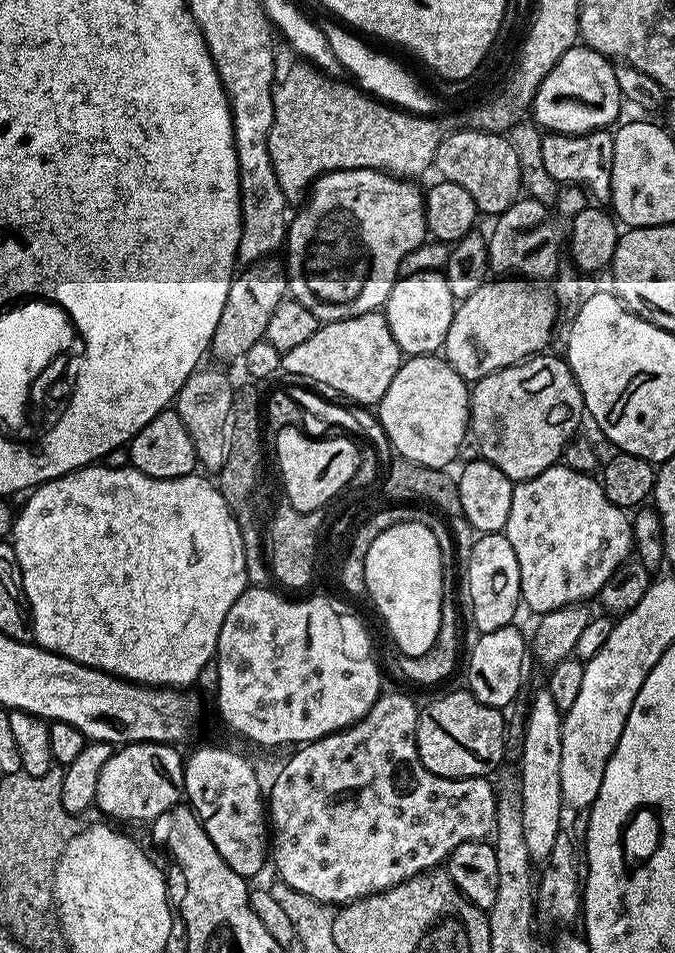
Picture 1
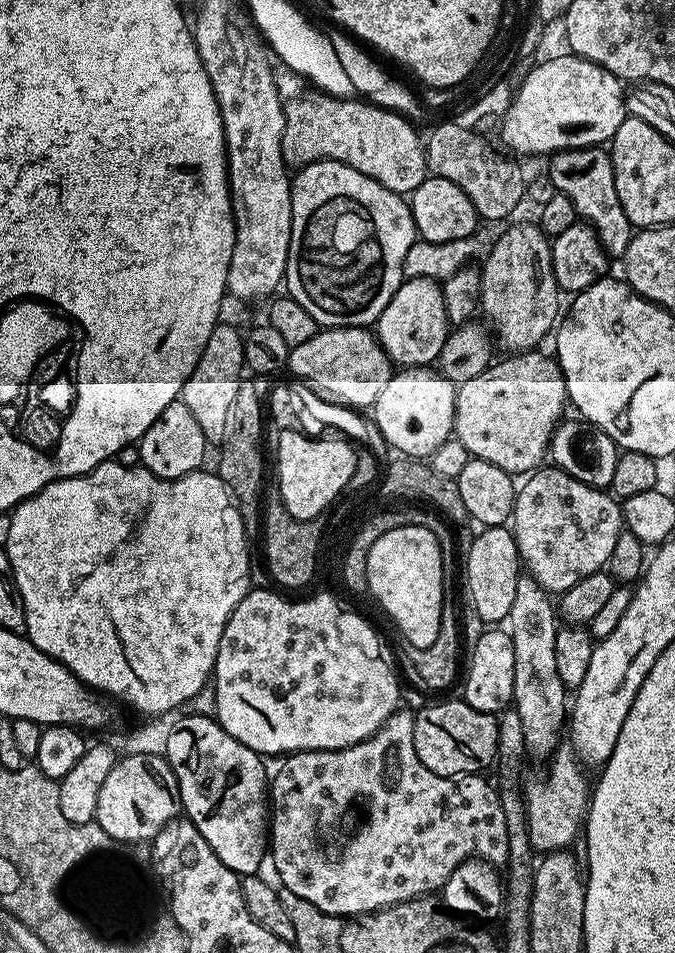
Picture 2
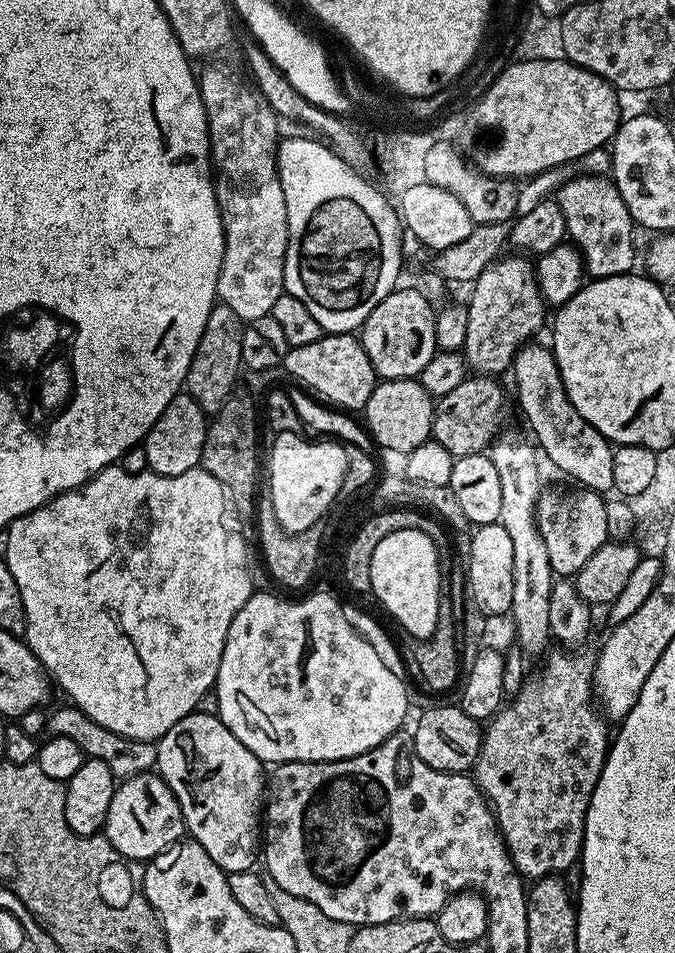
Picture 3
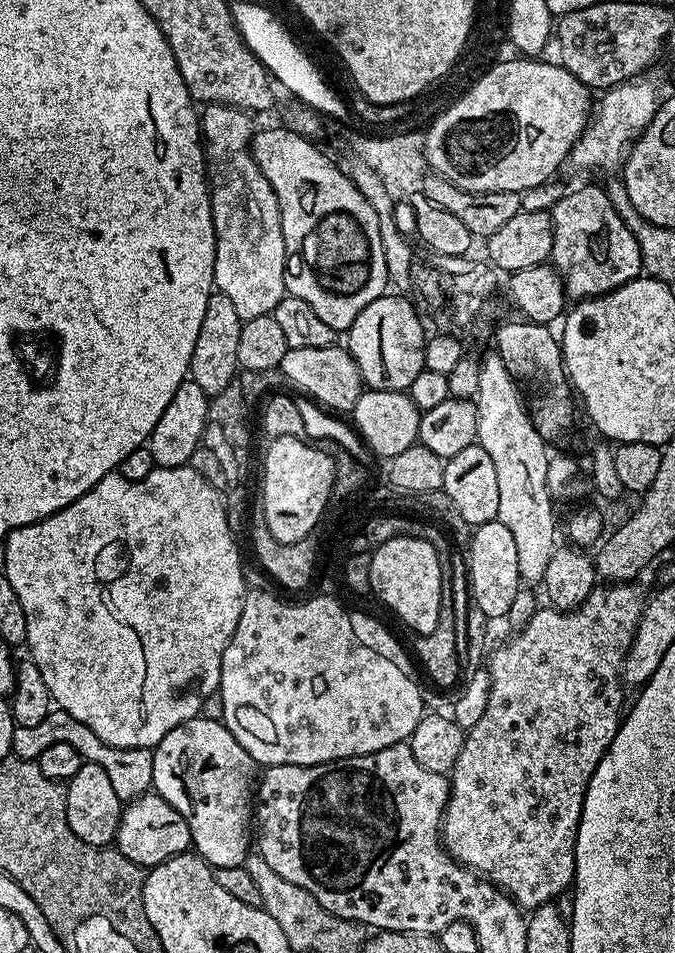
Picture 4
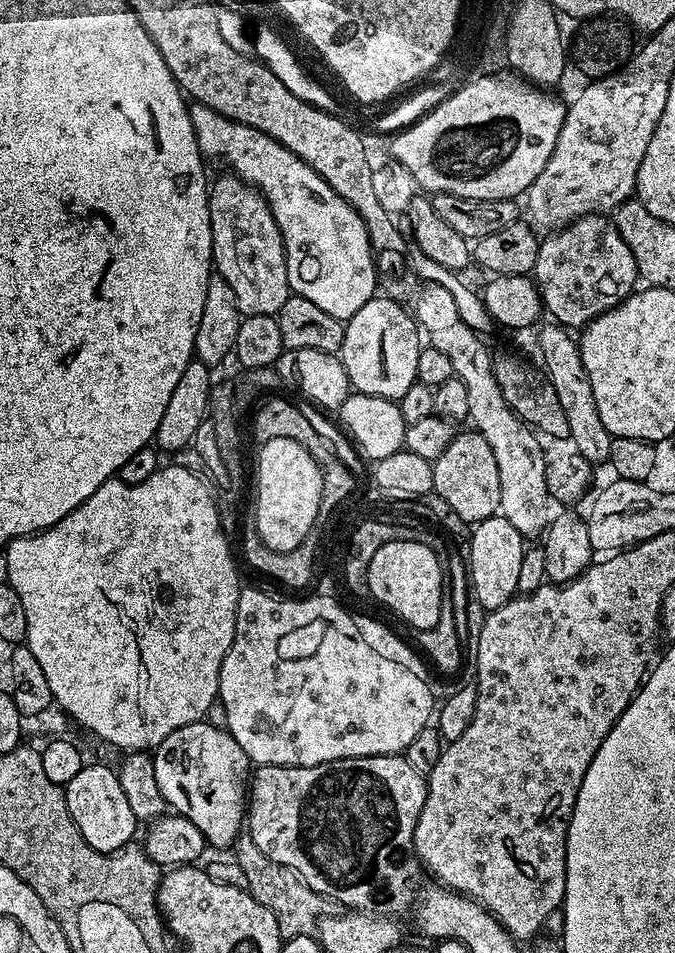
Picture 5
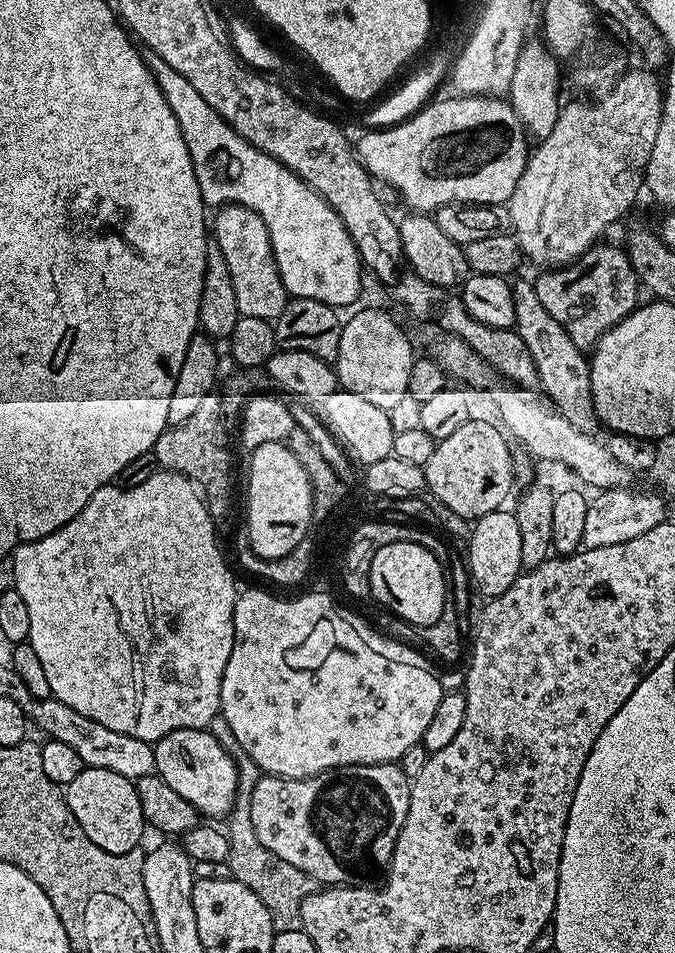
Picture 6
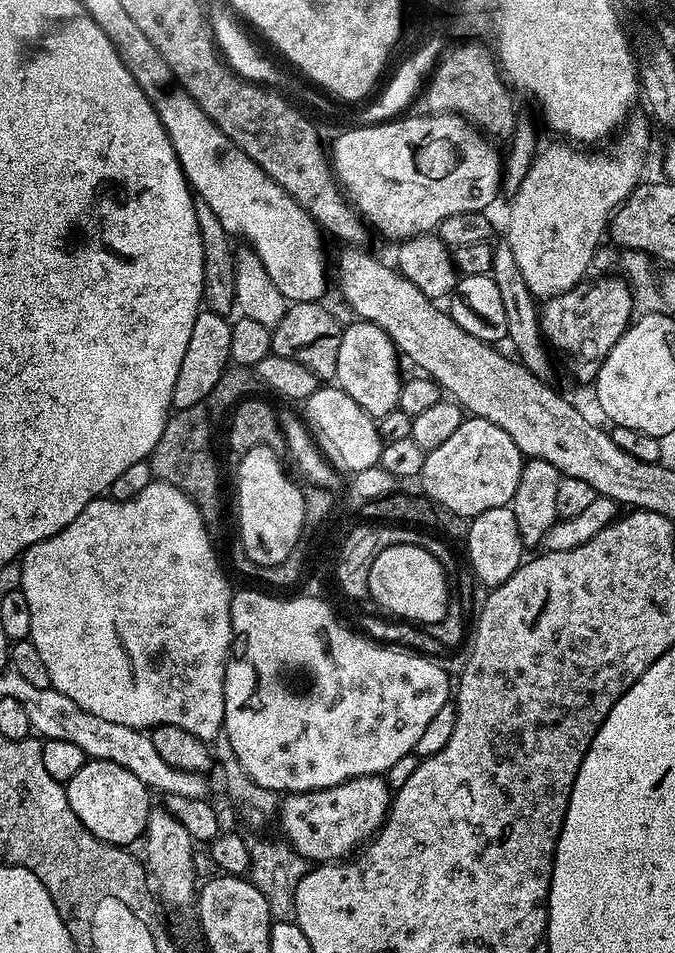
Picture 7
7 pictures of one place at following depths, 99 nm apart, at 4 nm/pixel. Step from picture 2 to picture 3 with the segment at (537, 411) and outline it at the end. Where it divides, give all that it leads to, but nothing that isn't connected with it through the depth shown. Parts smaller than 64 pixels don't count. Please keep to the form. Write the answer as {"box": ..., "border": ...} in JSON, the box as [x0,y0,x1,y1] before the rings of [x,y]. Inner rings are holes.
{"box":[431,375,504,457],"border":[[[469,375],[450,394],[439,397],[435,401],[432,410],[432,435],[431,439],[442,442],[446,450],[454,457],[469,456],[484,452],[496,440],[498,433],[501,431],[500,419],[504,416],[504,388],[500,385],[499,379],[490,376]]]}

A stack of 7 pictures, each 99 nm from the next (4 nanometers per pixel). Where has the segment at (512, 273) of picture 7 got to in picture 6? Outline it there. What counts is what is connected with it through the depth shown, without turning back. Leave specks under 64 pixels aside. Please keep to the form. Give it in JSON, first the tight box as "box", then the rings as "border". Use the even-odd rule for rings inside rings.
{"box":[511,279,600,433],"border":[[[515,279],[511,285],[515,302],[514,329],[524,340],[534,360],[541,391],[546,392],[544,394],[549,403],[568,422],[582,429],[584,433],[597,433],[600,423],[594,410],[593,386],[590,382],[591,363],[587,355],[583,349],[576,347],[566,330],[555,322],[550,312],[539,301],[535,283],[531,279]]]}

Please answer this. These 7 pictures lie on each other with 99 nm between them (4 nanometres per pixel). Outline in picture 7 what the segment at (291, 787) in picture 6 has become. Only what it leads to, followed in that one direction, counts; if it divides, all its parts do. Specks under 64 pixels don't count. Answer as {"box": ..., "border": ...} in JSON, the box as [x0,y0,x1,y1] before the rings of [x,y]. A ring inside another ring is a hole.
{"box":[278,776,392,862],"border":[[[359,776],[338,786],[285,795],[278,804],[283,839],[309,862],[343,861],[363,849],[379,832],[388,817],[392,797],[387,779],[380,776]]]}

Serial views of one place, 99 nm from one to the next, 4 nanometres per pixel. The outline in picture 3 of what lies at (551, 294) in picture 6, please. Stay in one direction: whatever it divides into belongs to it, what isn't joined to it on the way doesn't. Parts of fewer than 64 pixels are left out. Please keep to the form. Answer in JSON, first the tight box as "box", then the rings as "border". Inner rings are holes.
{"box":[555,176,636,277],"border":[[[578,176],[555,193],[556,204],[566,218],[567,239],[584,257],[584,271],[589,277],[623,276],[633,271],[636,244],[632,241],[634,221],[622,194],[608,176]]]}

